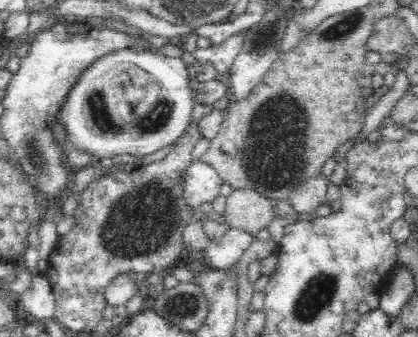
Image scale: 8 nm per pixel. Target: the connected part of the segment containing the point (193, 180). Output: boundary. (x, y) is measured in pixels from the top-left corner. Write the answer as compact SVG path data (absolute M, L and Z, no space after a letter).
M200 159L192 161L184 176L184 197L188 206L199 212L199 206L213 202L220 195L224 180L217 171Z

